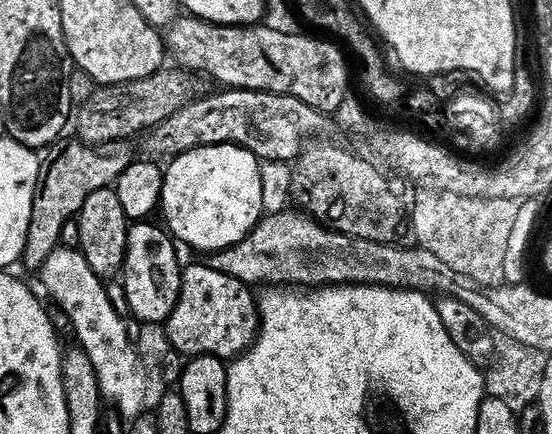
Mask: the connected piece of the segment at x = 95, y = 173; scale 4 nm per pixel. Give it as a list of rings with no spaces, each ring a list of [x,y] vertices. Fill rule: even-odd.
[[[72,142],[53,160],[53,165],[46,167],[43,172],[43,179],[37,185],[35,194],[35,206],[31,214],[31,226],[27,234],[27,246],[23,264],[33,271],[33,274],[40,273],[41,267],[47,262],[47,258],[61,244],[63,226],[67,222],[81,214],[83,202],[95,194],[95,190],[103,190],[116,185],[118,178],[127,170],[131,163],[128,147],[109,146],[102,150],[97,146],[90,146],[80,142]]]

